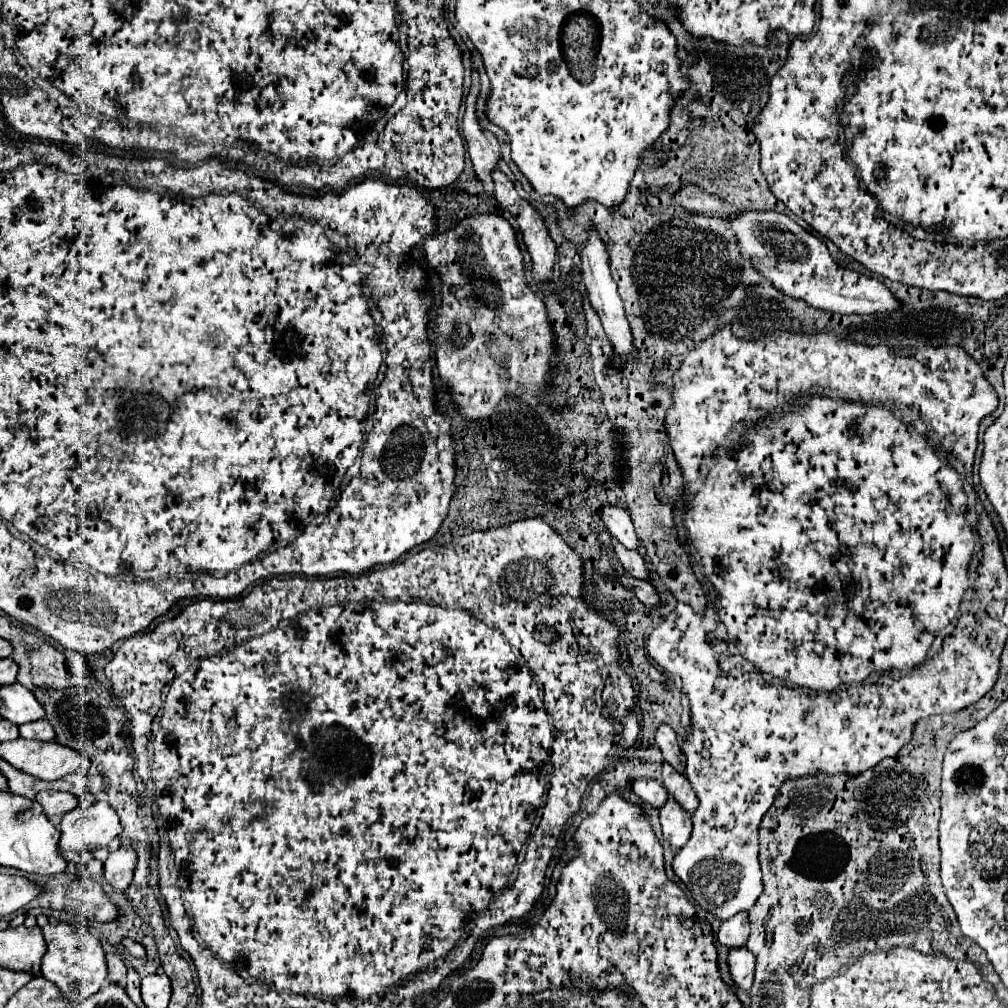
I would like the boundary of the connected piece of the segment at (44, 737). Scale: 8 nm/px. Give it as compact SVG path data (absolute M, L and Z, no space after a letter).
M40 720L40 722L28 722L28 724L20 726L20 736L50 742L50 740L54 740L56 734L54 734L54 728L50 726L48 720Z

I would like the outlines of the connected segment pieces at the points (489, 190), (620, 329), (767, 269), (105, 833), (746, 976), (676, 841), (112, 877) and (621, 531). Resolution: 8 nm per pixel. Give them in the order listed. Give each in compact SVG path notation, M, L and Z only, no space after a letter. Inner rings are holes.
M472 72L472 90L466 100L466 112L462 122L462 132L468 142L468 154L474 166L474 172L478 180L484 186L486 194L494 194L492 184L492 170L498 166L500 160L500 144L496 136L488 130L484 130L476 120L476 96L478 96L478 72Z
M590 230L588 242L582 246L582 252L580 252L580 276L584 278L584 284L586 284L590 302L592 302L592 306L598 310L600 320L602 320L602 326L604 326L604 332L608 334L608 340L612 342L614 350L616 350L618 354L622 354L622 356L636 354L636 348L632 346L632 334L630 334L630 328L628 328L628 322L626 322L626 316L624 316L624 306L622 306L622 300L620 300L620 296L618 296L616 282L614 282L612 276L610 276L608 252L604 250L604 244L602 244L602 240L598 238L596 230Z
M748 210L734 218L730 226L738 236L744 258L752 260L764 278L792 298L802 298L814 308L838 314L890 314L900 308L900 300L880 280L838 268L826 244L784 214Z
M96 802L90 808L74 808L62 818L60 824L62 850L74 852L94 852L108 846L116 836L120 836L122 826L116 810L108 802Z
M746 946L732 948L728 962L730 962L732 980L736 982L736 986L740 986L742 990L750 990L754 980L754 966L756 966L754 954Z
M668 798L668 802L660 808L660 824L664 838L672 844L672 850L680 850L688 842L692 820L690 814L674 798Z
M120 846L118 850L110 850L104 862L106 882L118 890L126 890L132 882L136 862L138 862L138 856L132 846Z
M604 504L600 508L600 516L604 526L608 528L608 532L628 550L636 550L638 542L636 542L636 532L634 532L634 524L630 520L630 514L626 508L616 506L616 504Z

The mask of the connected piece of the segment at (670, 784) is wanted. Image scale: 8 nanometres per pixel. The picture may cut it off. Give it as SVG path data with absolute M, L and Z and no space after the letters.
M664 762L662 766L662 782L668 790L670 796L674 796L690 814L694 814L696 806L698 806L698 798L692 790L692 784L688 782L688 778L676 770L672 770L672 766L668 766L668 762Z

